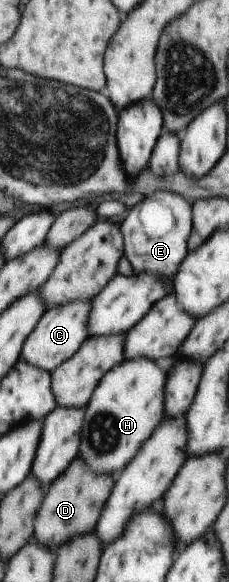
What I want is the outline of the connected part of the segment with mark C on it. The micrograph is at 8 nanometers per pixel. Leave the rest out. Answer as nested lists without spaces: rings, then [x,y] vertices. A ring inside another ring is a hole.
[[[75,301],[71,304],[55,307],[45,313],[38,324],[38,330],[30,336],[24,348],[24,360],[42,370],[50,370],[50,374],[68,358],[72,358],[89,338],[89,315],[93,306],[92,301]]]

